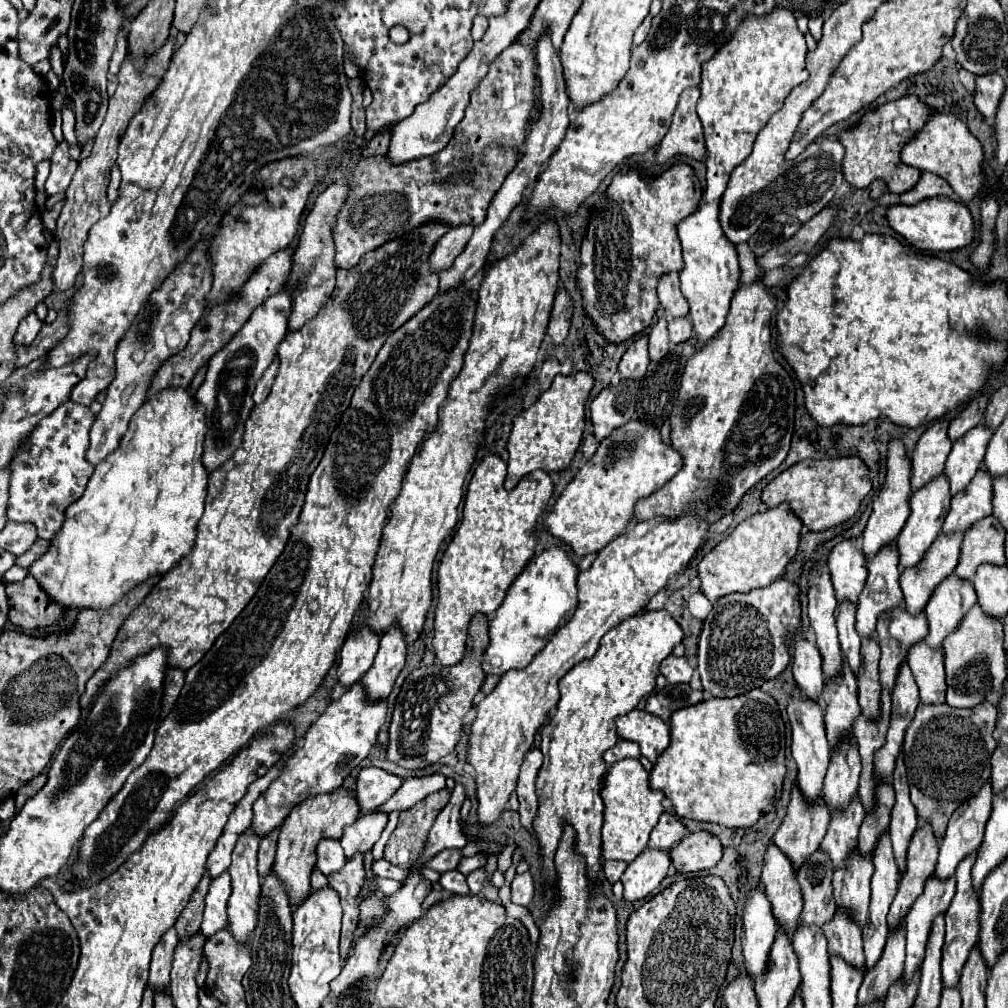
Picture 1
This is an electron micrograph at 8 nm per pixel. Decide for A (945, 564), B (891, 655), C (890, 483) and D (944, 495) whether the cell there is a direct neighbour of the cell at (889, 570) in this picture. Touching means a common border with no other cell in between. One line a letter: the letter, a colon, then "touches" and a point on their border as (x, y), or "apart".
A: touches (901, 587)
B: touches (884, 612)
C: touches (880, 548)
D: touches (899, 555)

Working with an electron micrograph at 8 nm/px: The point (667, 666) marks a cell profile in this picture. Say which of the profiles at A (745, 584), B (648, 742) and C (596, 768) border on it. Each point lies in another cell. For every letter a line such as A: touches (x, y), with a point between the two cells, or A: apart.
A: apart
B: apart
C: touches (661, 661)

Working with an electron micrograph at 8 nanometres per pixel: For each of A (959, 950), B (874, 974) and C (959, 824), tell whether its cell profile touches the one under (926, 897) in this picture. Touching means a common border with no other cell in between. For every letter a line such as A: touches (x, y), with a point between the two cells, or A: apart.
A: touches (954, 894)
B: touches (904, 946)
C: touches (942, 879)

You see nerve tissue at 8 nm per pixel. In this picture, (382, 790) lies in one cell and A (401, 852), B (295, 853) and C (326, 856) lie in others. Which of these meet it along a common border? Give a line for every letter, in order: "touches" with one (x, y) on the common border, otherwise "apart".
A: apart
B: touches (357, 802)
C: apart

